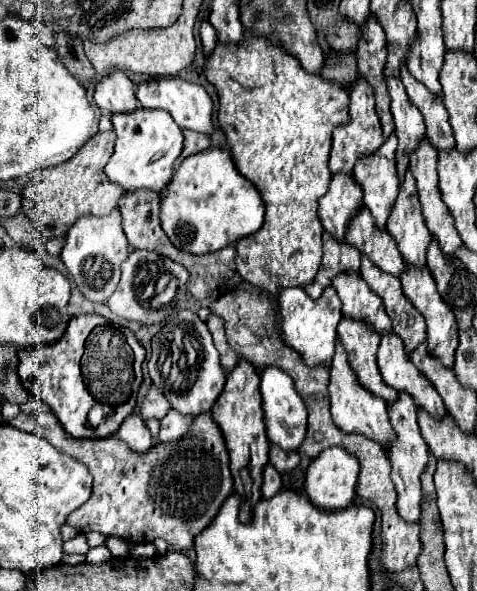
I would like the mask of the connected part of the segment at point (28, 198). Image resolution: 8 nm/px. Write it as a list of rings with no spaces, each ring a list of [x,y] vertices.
[[[103,132],[93,136],[71,160],[61,166],[41,170],[23,190],[23,212],[29,222],[43,230],[47,228],[49,236],[65,236],[71,224],[79,220],[79,216],[107,216],[113,208],[117,208],[123,190],[111,184],[103,172],[111,152],[115,148],[115,132]]]

